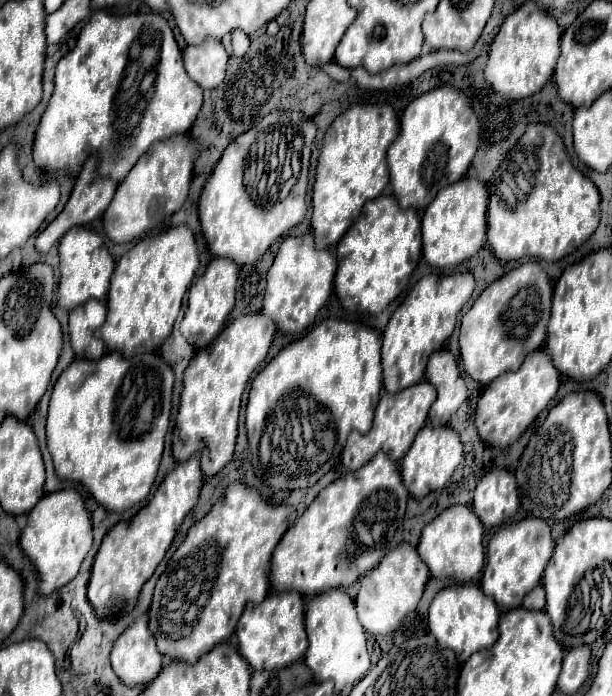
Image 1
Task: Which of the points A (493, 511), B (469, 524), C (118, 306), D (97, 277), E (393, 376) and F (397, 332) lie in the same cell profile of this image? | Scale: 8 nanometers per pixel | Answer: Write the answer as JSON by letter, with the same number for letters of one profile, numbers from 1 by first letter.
{"A":1,"B":2,"C":3,"D":4,"E":5,"F":5}

